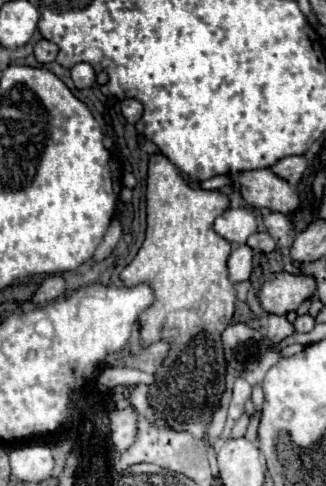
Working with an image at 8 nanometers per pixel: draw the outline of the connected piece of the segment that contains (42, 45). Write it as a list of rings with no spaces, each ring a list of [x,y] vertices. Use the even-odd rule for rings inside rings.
[[[40,40],[34,44],[34,56],[40,64],[50,64],[56,60],[56,54],[58,54],[58,46],[50,40]]]

